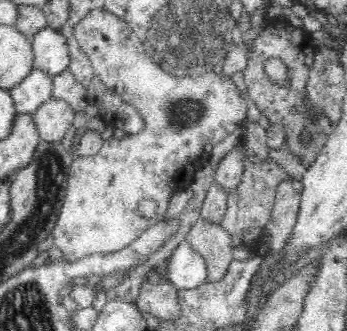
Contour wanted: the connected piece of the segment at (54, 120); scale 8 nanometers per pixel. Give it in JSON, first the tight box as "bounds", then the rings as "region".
{"bounds":[33,96,75,141],"region":[[[52,96],[43,101],[33,113],[40,138],[47,141],[61,141],[73,124],[75,109],[67,101]]]}

